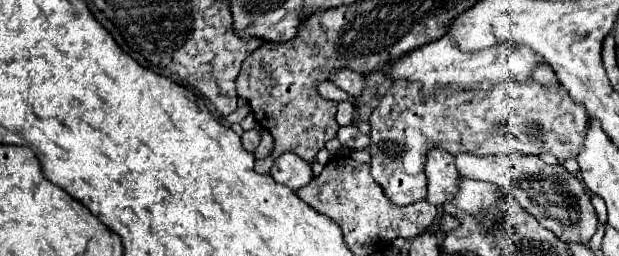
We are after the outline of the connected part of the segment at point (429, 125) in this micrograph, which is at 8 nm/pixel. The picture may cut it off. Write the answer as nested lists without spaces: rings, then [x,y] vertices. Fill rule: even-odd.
[[[528,79],[528,83],[500,83],[488,91],[440,91],[440,95],[424,95],[416,83],[392,83],[390,91],[370,115],[372,143],[368,151],[372,155],[372,177],[376,183],[380,183],[386,197],[394,205],[410,205],[426,197],[424,155],[428,155],[432,147],[438,147],[438,141],[440,149],[452,155],[508,155],[518,151],[522,155],[550,153],[558,161],[564,161],[580,153],[586,123],[588,113],[568,95],[568,91],[564,91],[560,83],[542,85],[534,79]]]

